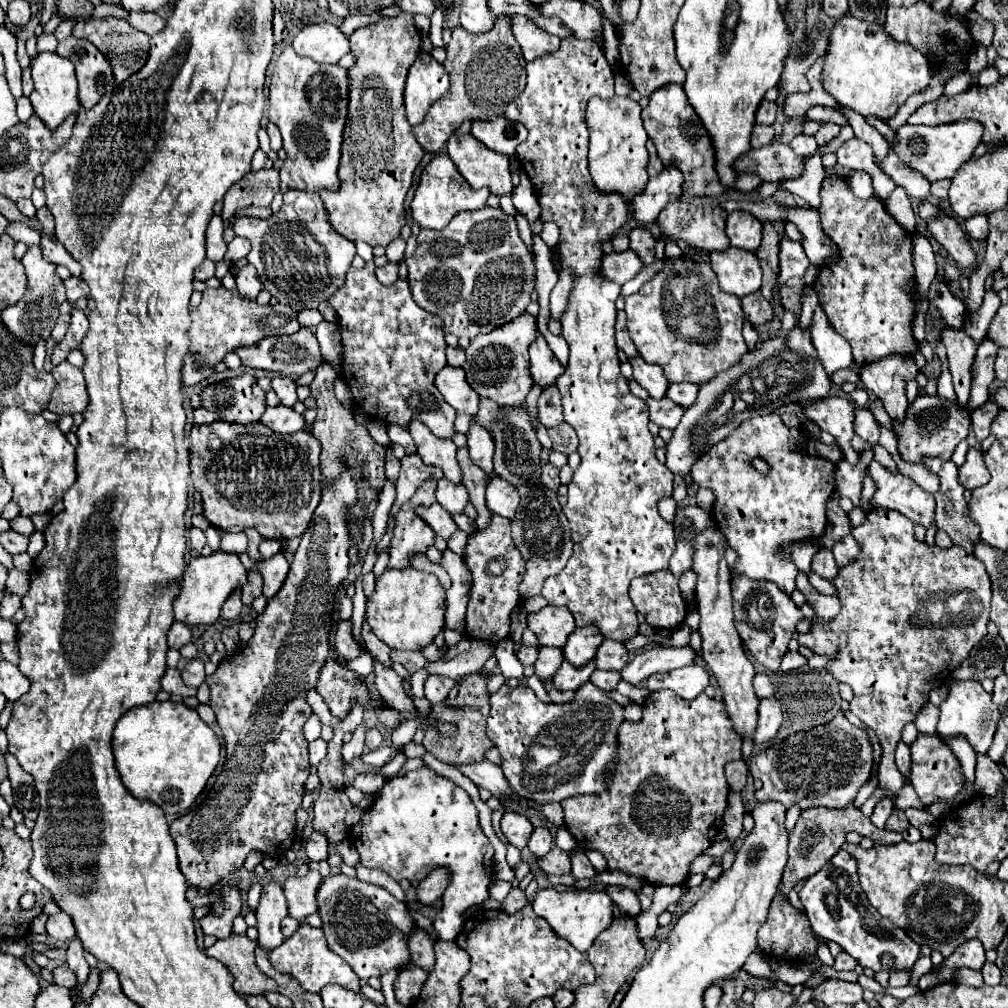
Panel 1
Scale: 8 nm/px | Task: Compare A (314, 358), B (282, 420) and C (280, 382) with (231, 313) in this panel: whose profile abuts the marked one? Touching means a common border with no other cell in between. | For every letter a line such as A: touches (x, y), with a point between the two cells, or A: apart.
A: touches (265, 337)
B: apart
C: apart

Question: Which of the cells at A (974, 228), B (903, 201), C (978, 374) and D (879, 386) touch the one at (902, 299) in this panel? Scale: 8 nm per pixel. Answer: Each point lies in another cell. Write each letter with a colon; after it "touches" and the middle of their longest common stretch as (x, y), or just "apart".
A: apart
B: touches (895, 219)
C: apart
D: touches (886, 356)

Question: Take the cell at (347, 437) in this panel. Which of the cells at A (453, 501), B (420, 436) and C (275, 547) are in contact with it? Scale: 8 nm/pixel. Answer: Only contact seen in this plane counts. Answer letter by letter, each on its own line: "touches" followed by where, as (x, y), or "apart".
A: apart
B: apart
C: apart

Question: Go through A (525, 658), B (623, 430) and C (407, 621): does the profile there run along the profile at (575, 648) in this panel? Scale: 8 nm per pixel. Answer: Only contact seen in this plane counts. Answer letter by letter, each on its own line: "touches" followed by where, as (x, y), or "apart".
A: apart
B: touches (596, 629)
C: apart

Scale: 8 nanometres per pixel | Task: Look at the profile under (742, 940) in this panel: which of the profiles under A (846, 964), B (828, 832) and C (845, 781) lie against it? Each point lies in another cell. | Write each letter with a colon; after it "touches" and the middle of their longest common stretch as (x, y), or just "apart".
A: apart
B: touches (785, 863)
C: touches (774, 800)

